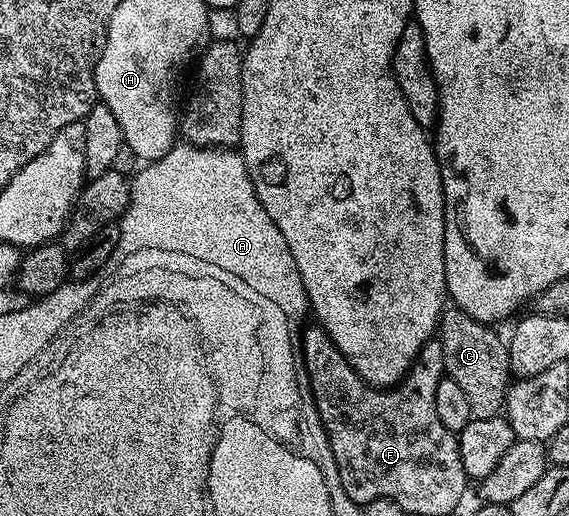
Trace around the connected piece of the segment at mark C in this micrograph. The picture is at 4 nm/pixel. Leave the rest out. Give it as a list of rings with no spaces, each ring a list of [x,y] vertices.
[[[456,305],[446,306],[439,320],[439,338],[443,345],[443,361],[447,378],[455,381],[467,397],[467,409],[475,419],[486,419],[501,415],[505,406],[505,395],[509,391],[509,348],[504,338],[496,335],[488,323],[475,321]]]

